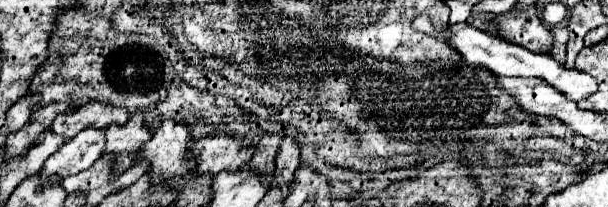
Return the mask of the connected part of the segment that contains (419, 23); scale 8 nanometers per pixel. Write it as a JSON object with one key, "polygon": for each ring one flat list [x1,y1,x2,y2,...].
{"polygon":[[417,17,417,19,413,21,413,27,415,27,417,31,421,31,421,33,427,33,427,35,439,37,439,31,431,25,431,21,429,21,427,17]]}

